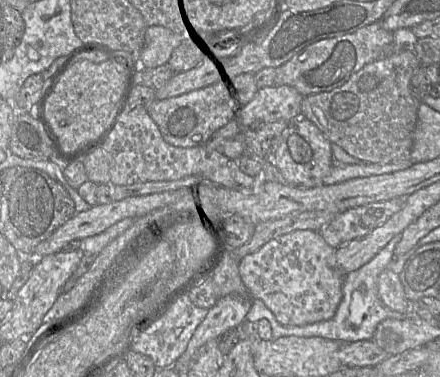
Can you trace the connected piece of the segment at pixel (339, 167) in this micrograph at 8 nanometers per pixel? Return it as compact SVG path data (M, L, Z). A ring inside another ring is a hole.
M336 144L331 145L334 164L330 173L324 178L323 184L331 185L348 180L350 177L367 177L384 173L392 173L409 168L413 160L402 161L395 164L363 164L357 158L347 154Z

